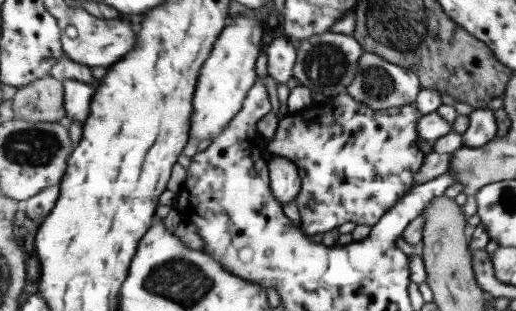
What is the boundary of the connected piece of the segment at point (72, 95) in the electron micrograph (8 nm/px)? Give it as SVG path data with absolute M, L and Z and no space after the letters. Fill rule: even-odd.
M64 80L65 86L65 109L67 116L66 124L70 120L77 120L82 124L90 116L93 96L96 89L94 86L80 82L79 80Z

